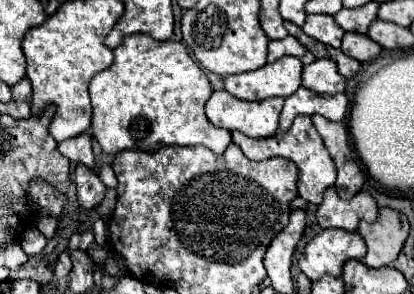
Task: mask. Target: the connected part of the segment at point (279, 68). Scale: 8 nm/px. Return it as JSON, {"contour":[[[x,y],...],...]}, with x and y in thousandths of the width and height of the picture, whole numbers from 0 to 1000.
{"contour":[[[681,194],[618,241],[551,255],[541,269],[546,310],[589,344],[633,344],[652,330],[696,330],[729,289],[729,207],[715,194]]]}

